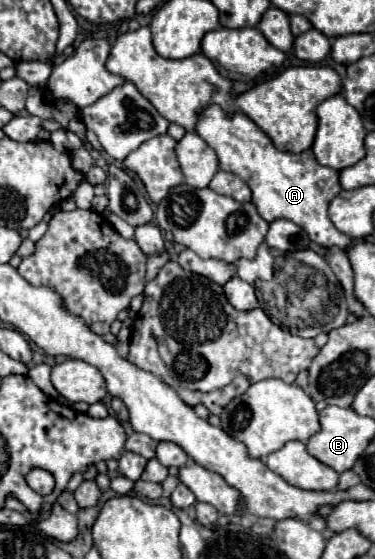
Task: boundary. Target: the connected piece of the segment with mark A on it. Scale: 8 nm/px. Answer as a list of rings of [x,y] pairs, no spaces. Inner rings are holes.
[[[209,106],[201,112],[195,132],[215,150],[221,170],[233,172],[249,184],[253,192],[253,204],[267,222],[273,222],[275,218],[291,220],[323,248],[337,246],[347,250],[353,244],[353,238],[343,236],[343,232],[339,232],[327,216],[327,204],[331,202],[331,196],[337,196],[343,190],[339,188],[339,174],[321,166],[313,152],[305,150],[301,154],[293,154],[277,150],[271,138],[249,116],[243,112],[227,116],[219,106]]]

